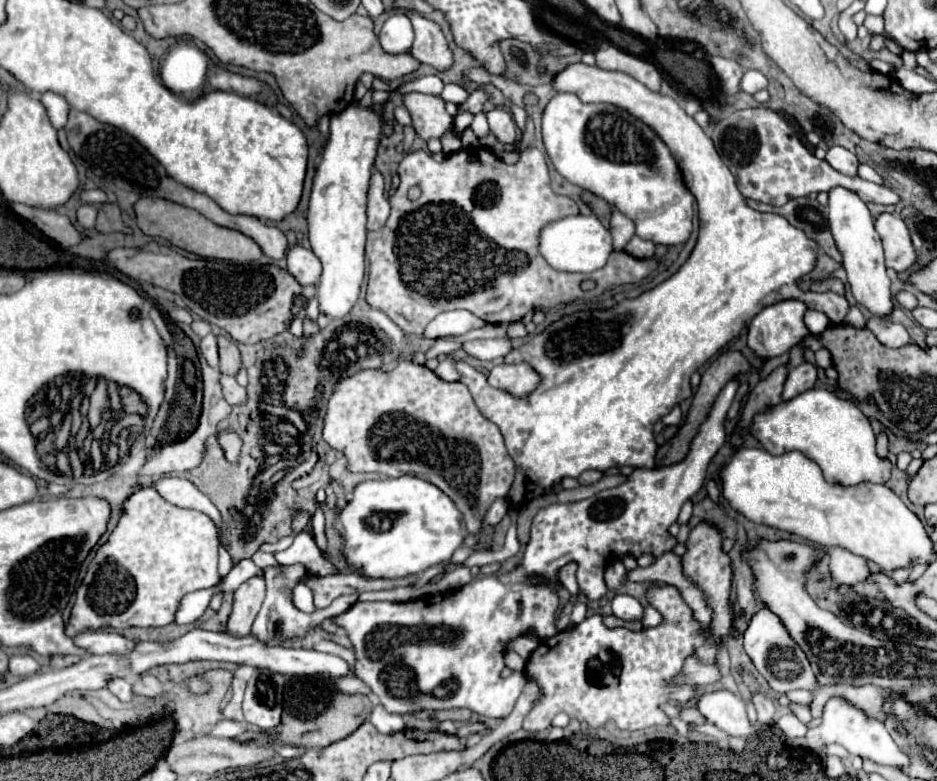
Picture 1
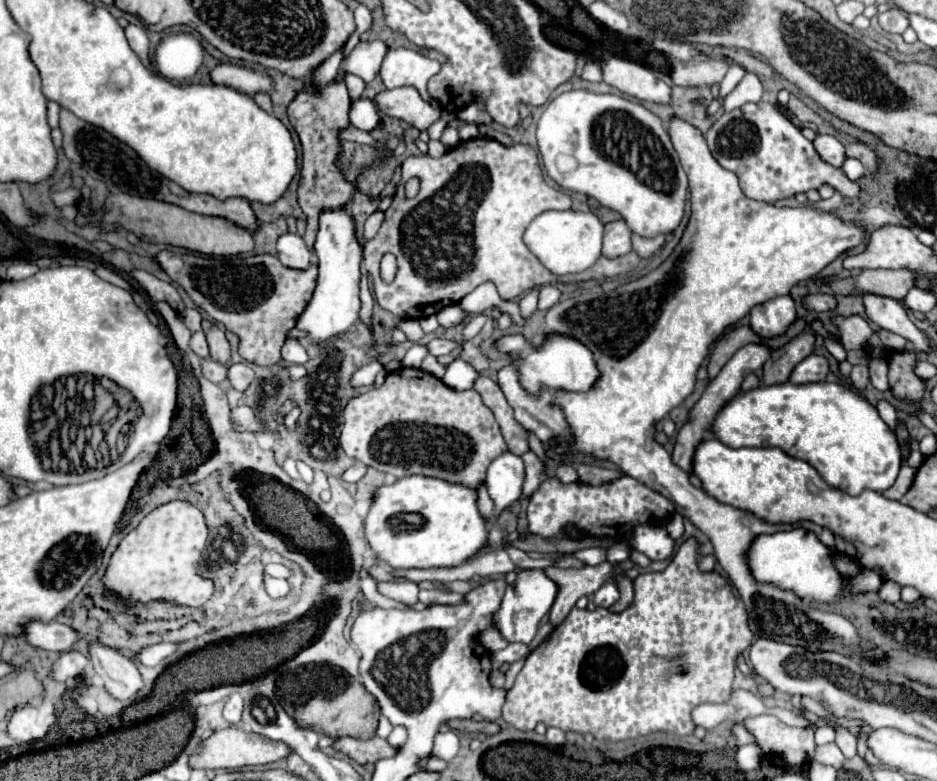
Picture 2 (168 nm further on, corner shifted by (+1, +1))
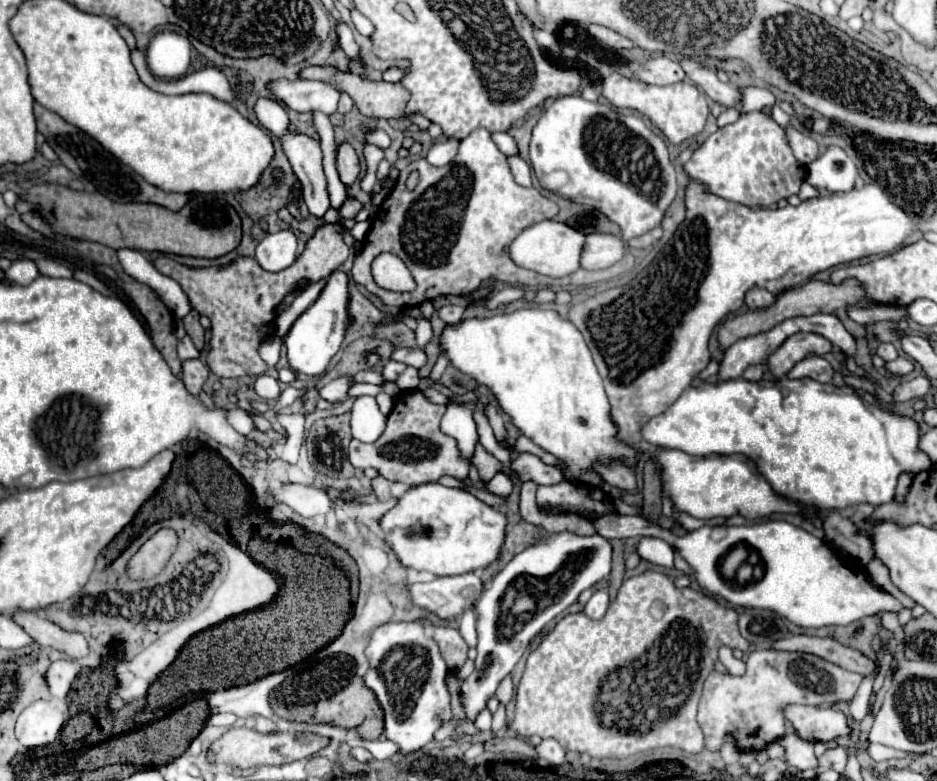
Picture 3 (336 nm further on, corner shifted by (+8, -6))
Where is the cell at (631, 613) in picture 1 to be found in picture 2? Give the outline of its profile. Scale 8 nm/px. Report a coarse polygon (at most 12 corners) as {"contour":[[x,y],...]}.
{"contour":[[602,584],[594,594],[594,604],[610,608],[618,598],[616,584]]}

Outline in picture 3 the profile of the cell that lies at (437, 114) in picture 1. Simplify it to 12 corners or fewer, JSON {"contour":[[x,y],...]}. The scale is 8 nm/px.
{"contour":[[329,65],[299,71],[331,83],[365,117],[401,119],[407,91]]}

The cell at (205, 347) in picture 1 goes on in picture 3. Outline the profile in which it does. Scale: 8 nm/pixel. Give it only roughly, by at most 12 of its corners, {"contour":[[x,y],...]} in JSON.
{"contour":[[187,335],[179,341],[179,359],[197,359],[197,347]]}

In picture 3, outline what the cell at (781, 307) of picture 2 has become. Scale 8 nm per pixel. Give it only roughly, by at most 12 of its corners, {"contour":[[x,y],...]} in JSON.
{"contour":[[751,287],[745,293],[745,305],[757,309],[757,305],[769,305],[773,293],[761,287]]}

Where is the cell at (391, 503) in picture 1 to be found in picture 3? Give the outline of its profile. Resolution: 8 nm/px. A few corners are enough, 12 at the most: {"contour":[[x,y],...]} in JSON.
{"contour":[[423,483],[379,525],[403,567],[485,569],[507,515],[463,489]]}

